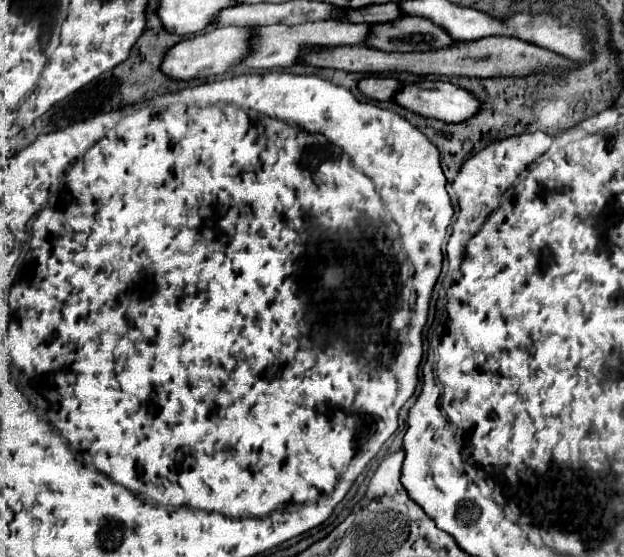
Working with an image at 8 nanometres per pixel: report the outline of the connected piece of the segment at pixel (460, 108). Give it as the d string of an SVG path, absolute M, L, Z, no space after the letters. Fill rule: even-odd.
M423 80L409 84L395 96L403 108L425 118L437 118L449 124L459 124L481 112L483 102L469 90L441 80Z

